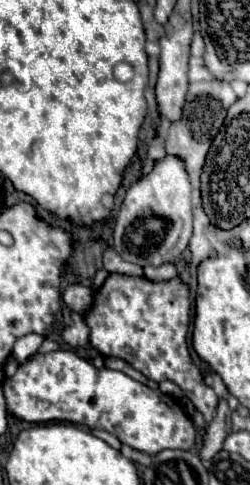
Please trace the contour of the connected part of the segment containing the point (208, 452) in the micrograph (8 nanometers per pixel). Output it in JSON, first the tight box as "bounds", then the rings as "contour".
{"bounds":[201,399,231,459],"contour":[[[225,399],[219,401],[217,407],[217,415],[215,419],[209,423],[207,431],[205,431],[205,445],[201,449],[201,459],[211,459],[217,451],[221,451],[225,437],[231,433],[231,409],[227,405]]]}

